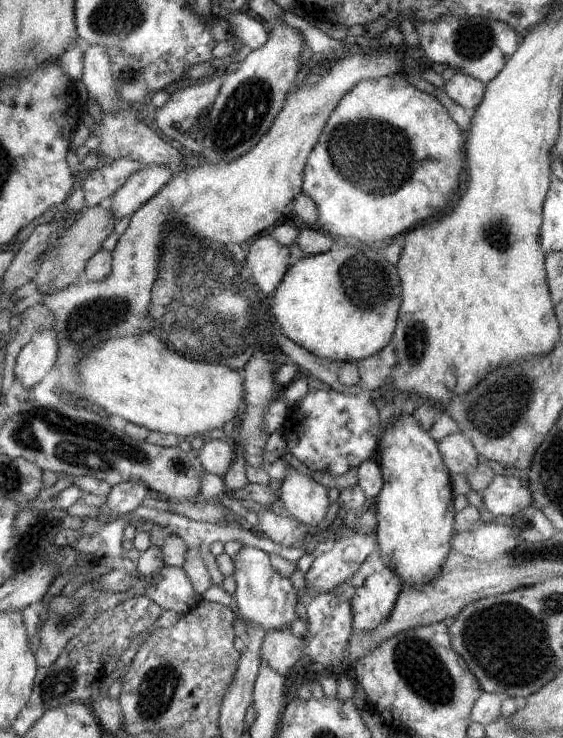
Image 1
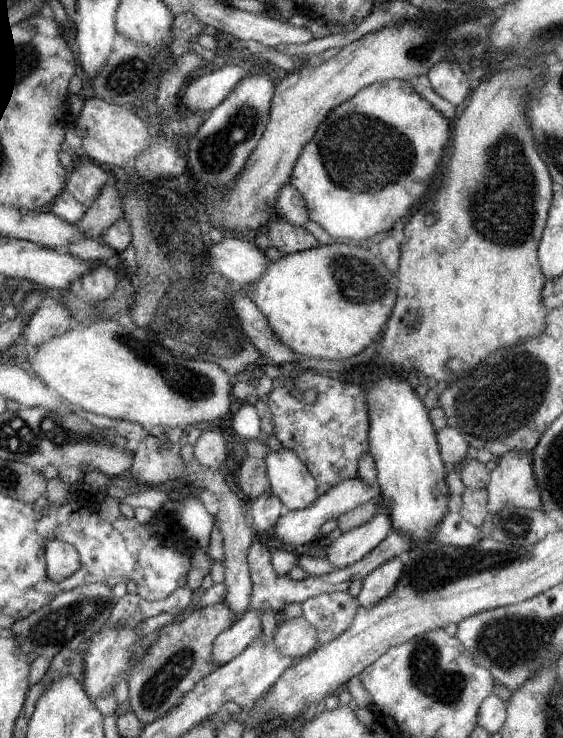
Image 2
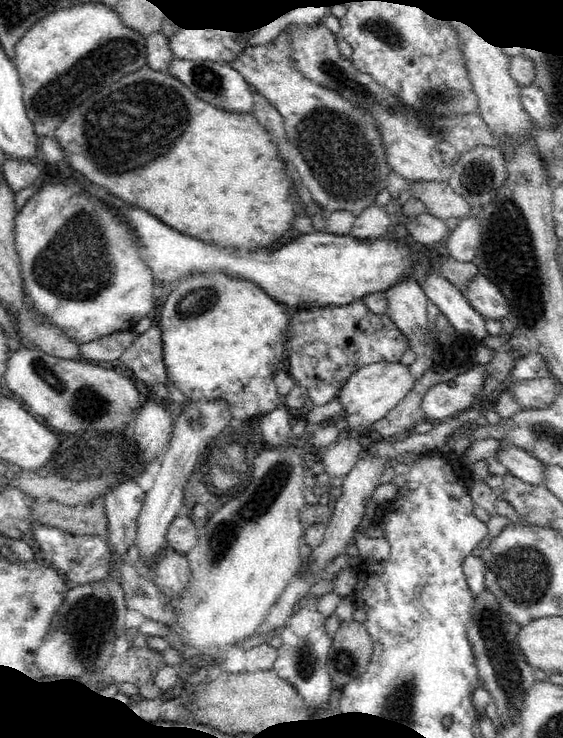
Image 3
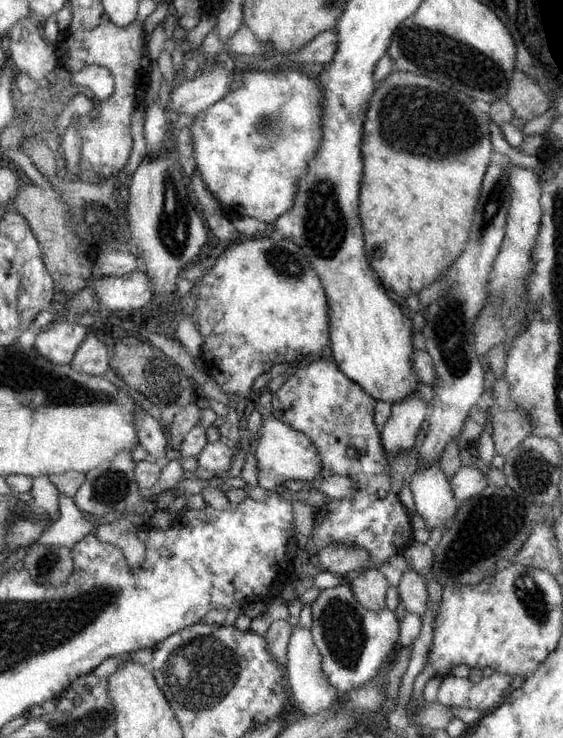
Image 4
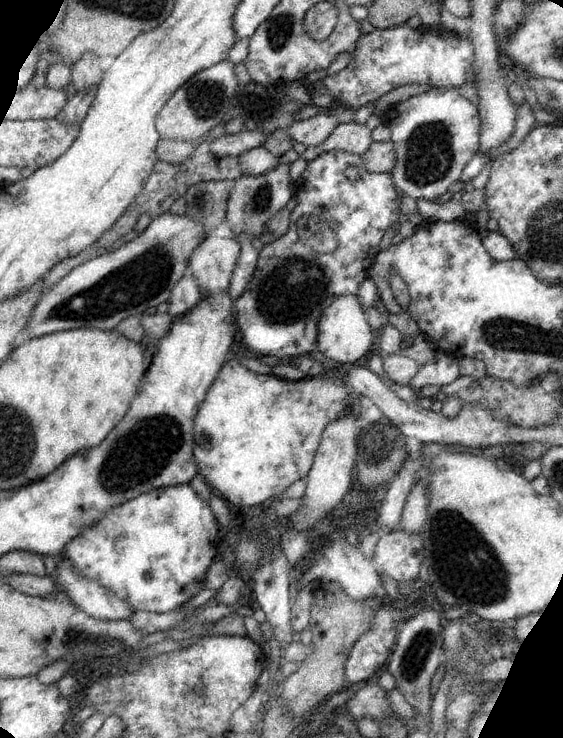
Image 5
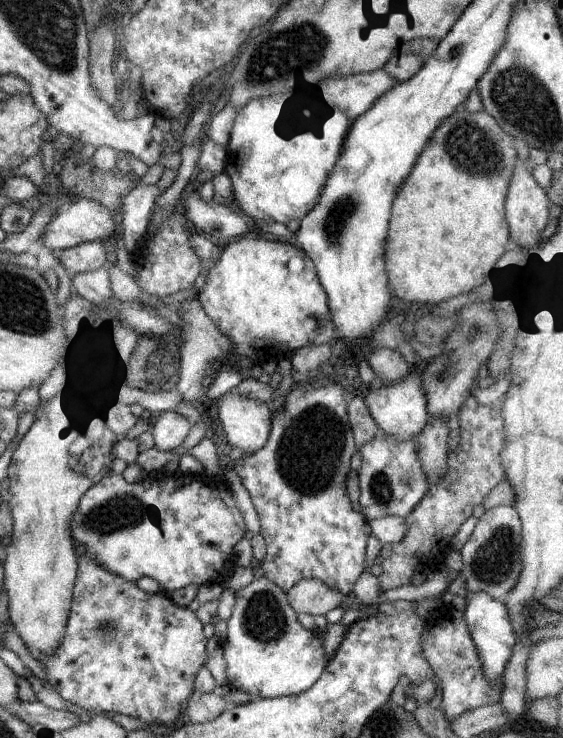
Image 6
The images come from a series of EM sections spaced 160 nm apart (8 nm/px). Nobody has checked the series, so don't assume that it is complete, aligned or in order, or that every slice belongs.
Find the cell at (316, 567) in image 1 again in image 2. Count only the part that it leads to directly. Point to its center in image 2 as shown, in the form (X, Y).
(354, 544)

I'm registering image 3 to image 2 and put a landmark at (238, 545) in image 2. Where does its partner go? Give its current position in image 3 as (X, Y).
(448, 442)

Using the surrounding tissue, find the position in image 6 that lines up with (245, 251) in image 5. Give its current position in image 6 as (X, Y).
(374, 451)

